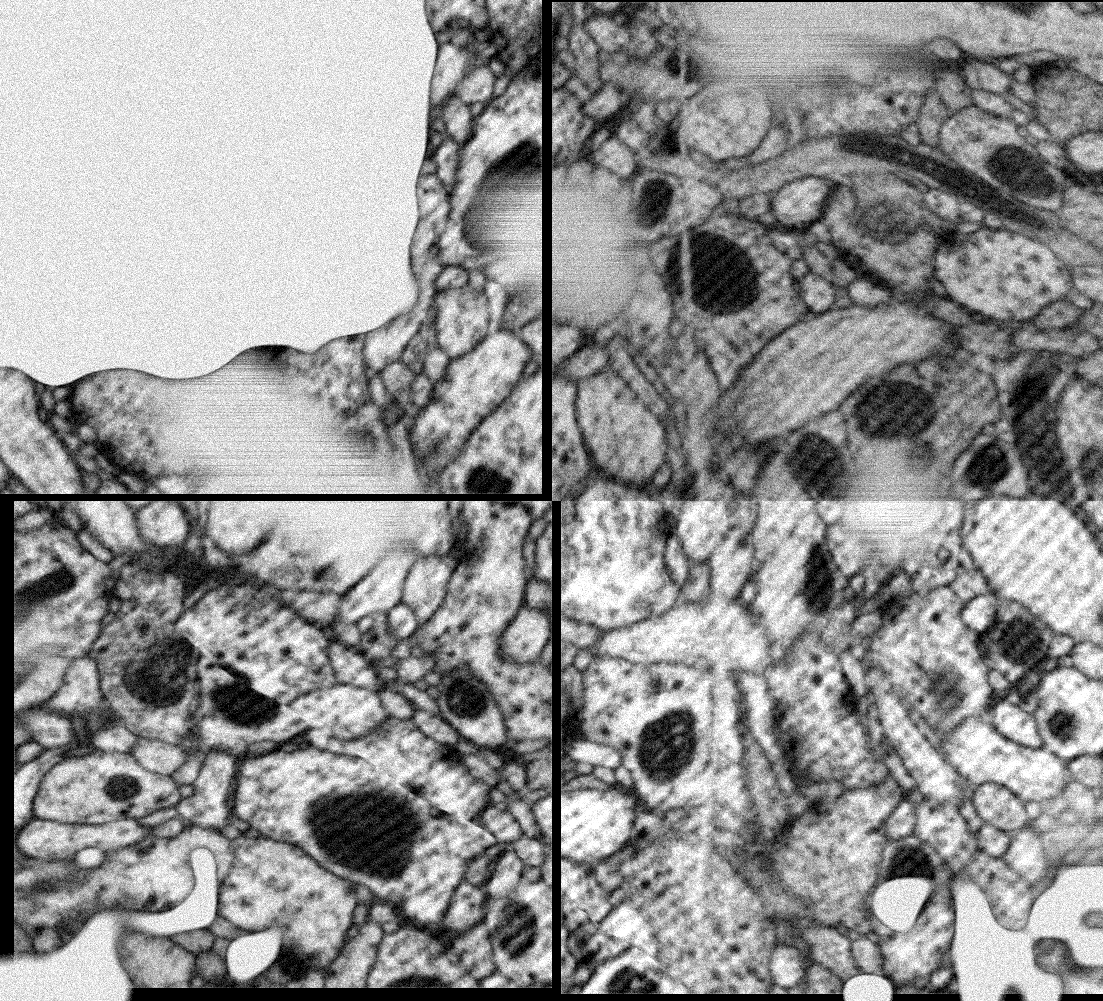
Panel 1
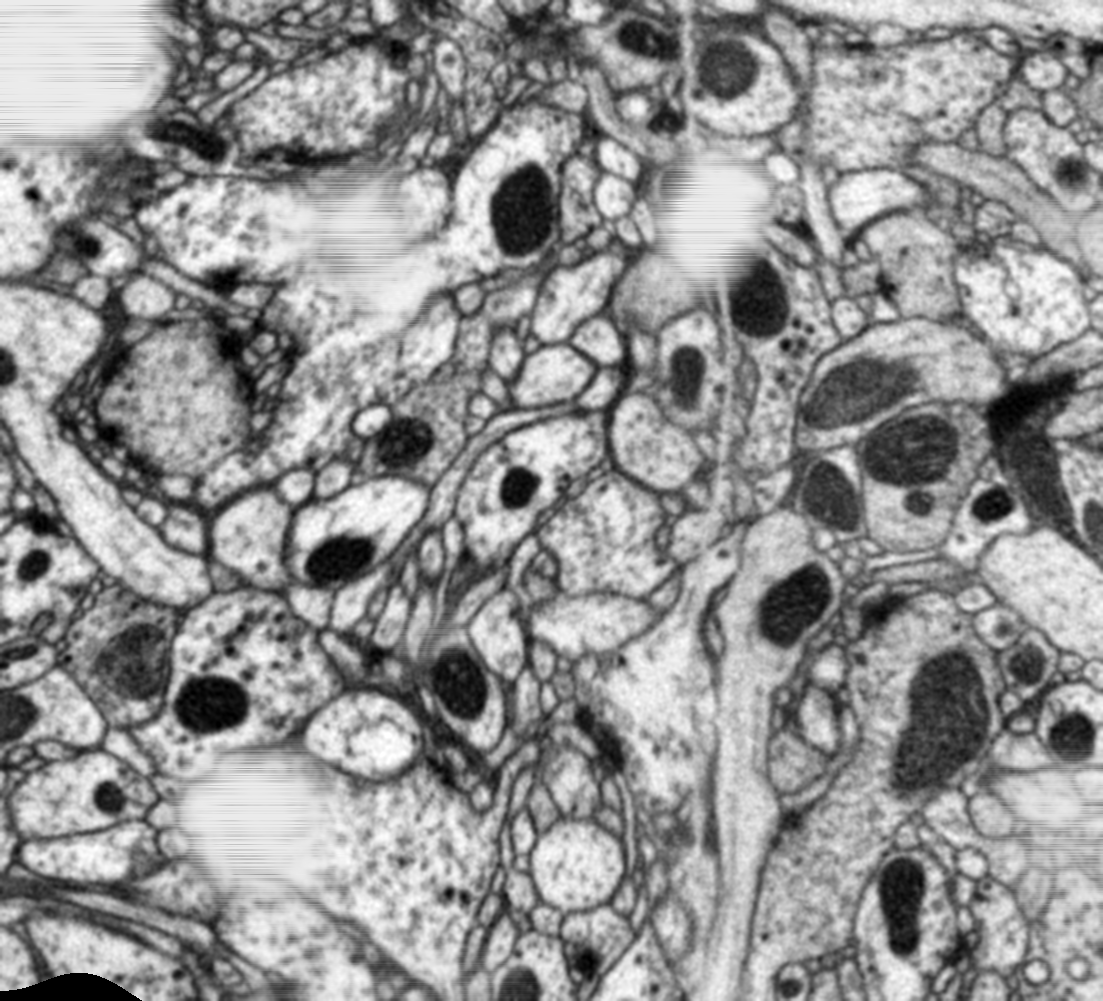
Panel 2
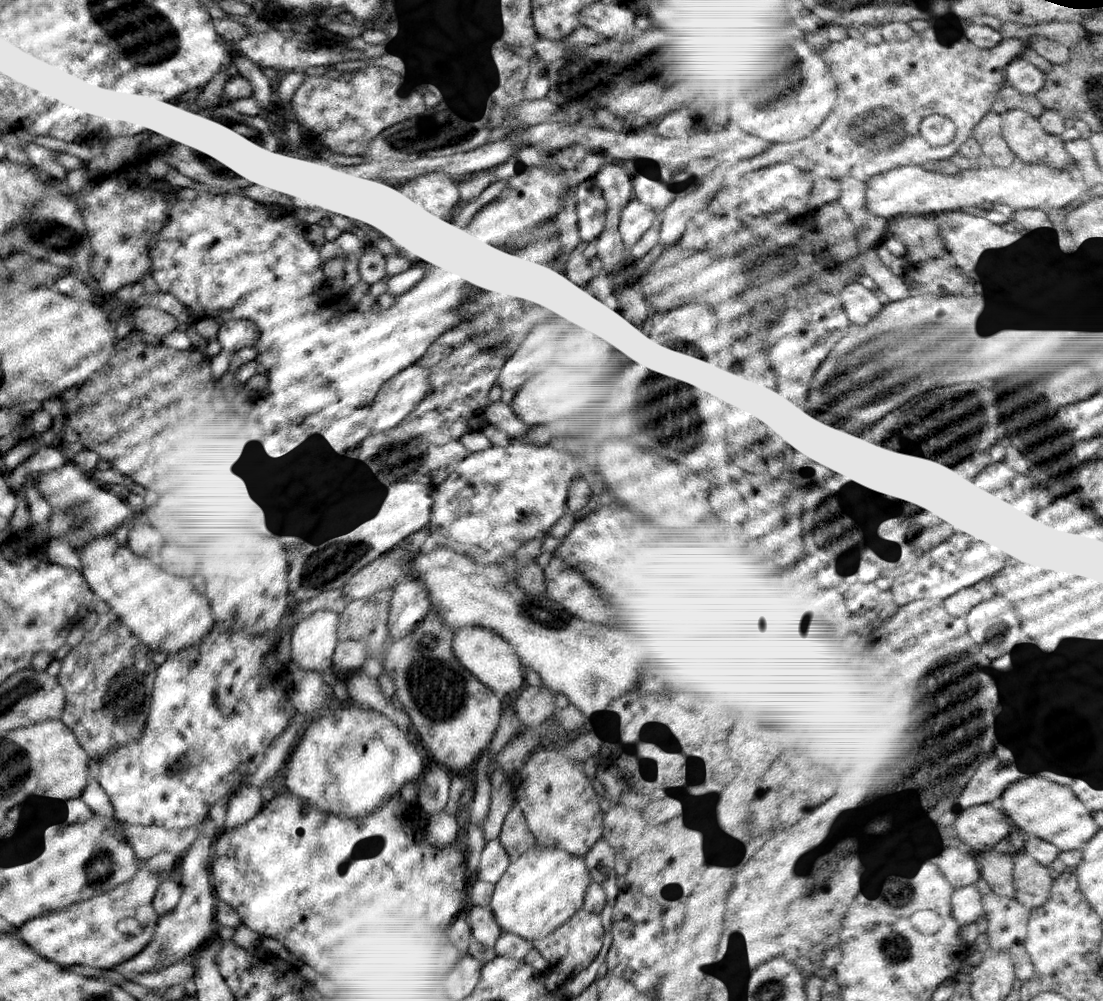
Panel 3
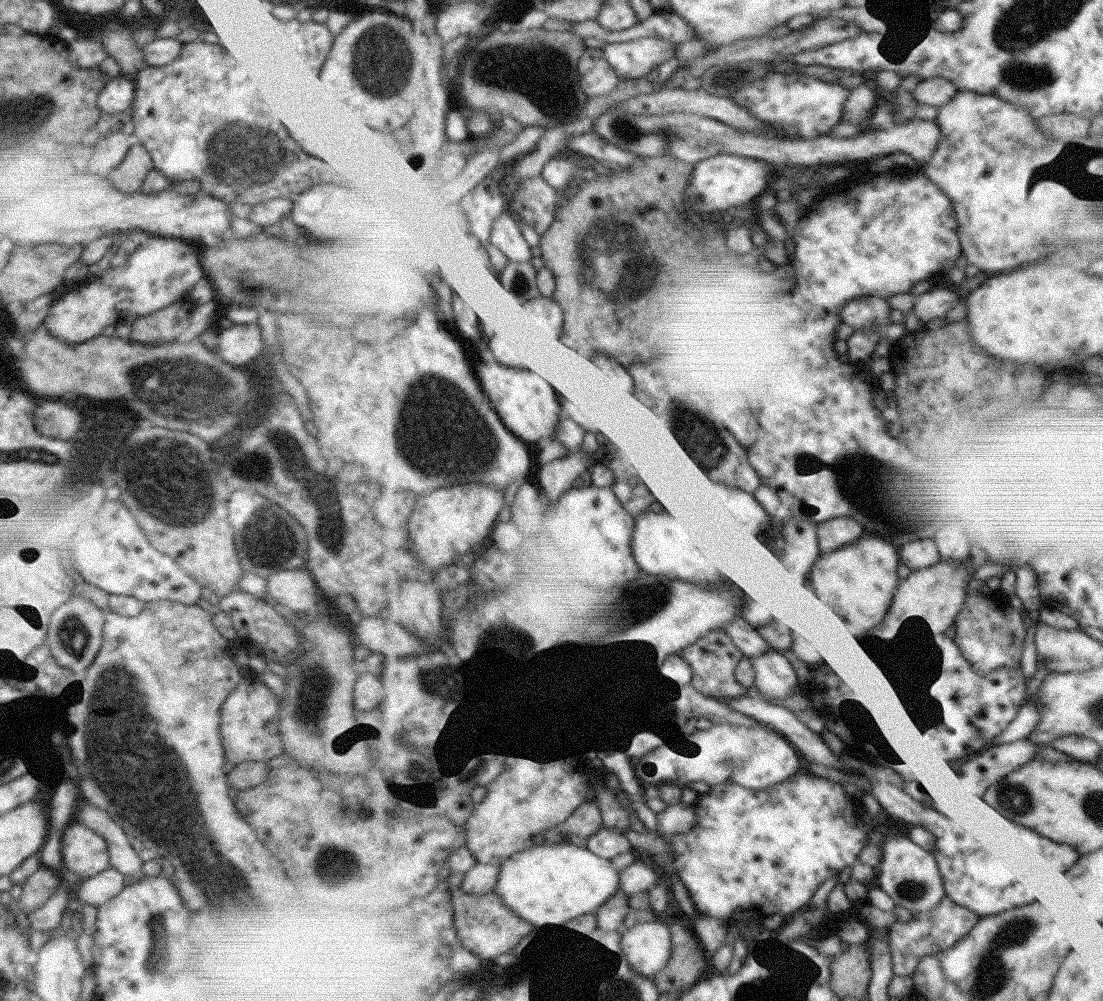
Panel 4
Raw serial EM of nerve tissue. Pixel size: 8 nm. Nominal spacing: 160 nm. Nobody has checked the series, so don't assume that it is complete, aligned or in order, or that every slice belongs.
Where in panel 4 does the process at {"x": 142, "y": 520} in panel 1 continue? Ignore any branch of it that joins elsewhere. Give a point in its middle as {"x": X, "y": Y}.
{"x": 920, "y": 554}

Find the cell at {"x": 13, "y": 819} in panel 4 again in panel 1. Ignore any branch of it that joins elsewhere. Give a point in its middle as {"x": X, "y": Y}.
{"x": 978, "y": 750}

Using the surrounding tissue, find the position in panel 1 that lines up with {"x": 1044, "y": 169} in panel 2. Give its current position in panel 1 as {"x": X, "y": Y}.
{"x": 989, "y": 166}

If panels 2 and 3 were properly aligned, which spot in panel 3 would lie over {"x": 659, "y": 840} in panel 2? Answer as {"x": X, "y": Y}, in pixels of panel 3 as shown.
{"x": 637, "y": 858}

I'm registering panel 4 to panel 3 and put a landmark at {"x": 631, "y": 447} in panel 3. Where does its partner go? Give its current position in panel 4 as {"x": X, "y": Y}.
{"x": 474, "y": 462}

